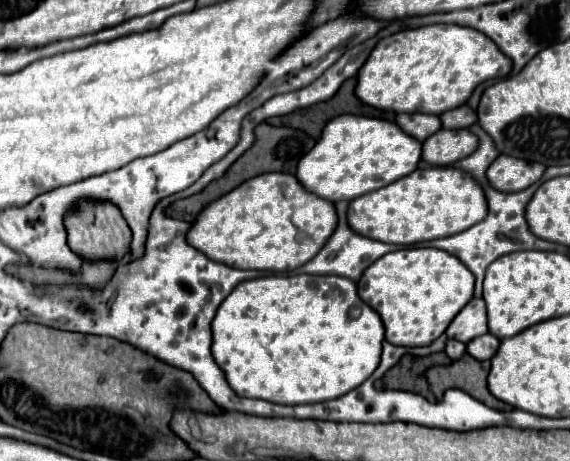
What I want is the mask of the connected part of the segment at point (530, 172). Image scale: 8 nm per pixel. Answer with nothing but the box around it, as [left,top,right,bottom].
[486,156,546,192]

